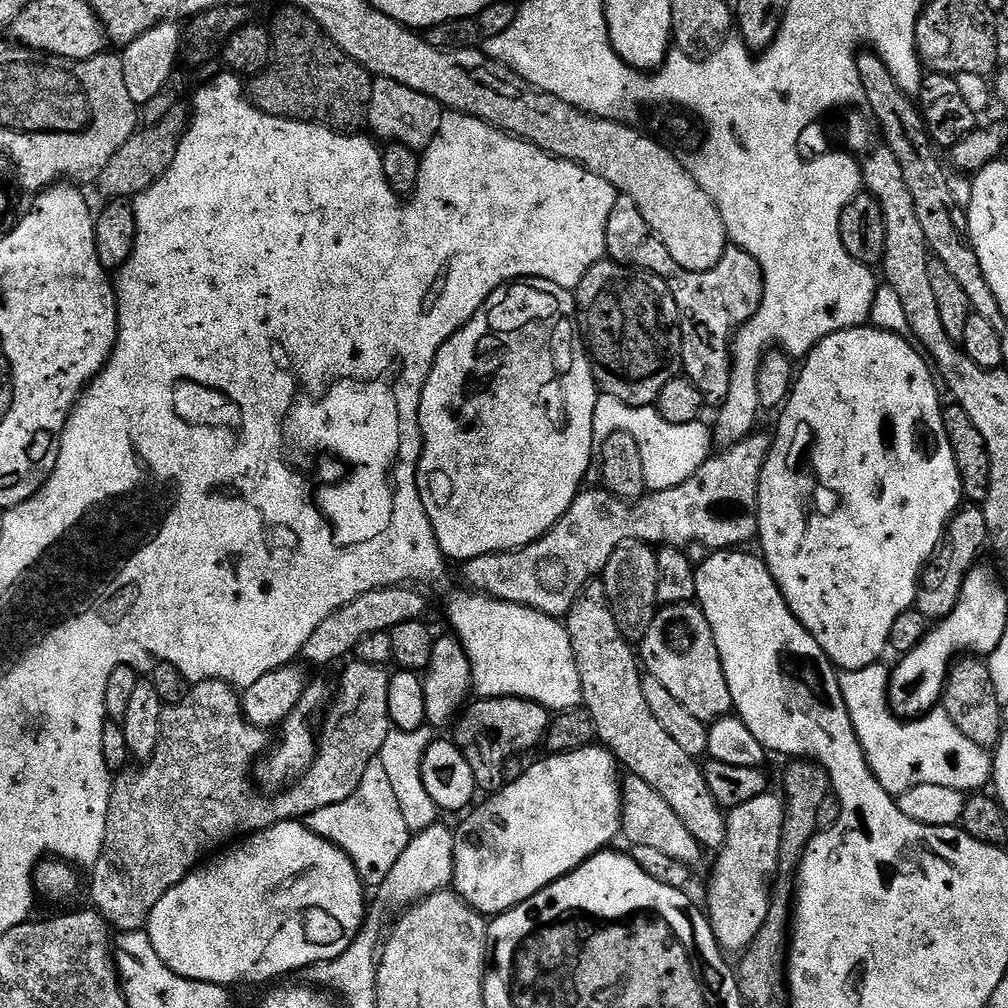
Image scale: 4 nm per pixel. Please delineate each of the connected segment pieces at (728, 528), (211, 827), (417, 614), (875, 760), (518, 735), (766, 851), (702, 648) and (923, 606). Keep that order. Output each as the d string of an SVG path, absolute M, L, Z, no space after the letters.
M761 430L753 431L742 442L717 451L708 457L707 462L698 469L682 486L670 490L648 492L638 500L622 500L613 492L603 487L589 487L582 490L570 502L570 510L558 518L558 522L542 538L530 542L524 548L512 552L482 554L473 560L463 561L464 580L473 593L492 596L495 600L505 600L522 604L545 612L548 616L567 617L570 606L580 593L603 573L610 554L628 540L641 540L653 546L688 546L684 544L705 544L708 550L736 550L740 544L748 544L757 539L760 523L758 522L758 490L760 489L760 471L768 460L772 449L773 437Z
M352 662L352 665L340 676L340 689L337 692L335 689L334 695L331 697L326 709L326 715L323 717L323 720L325 719L324 725L319 725L316 756L312 760L312 765L305 770L304 775L296 783L288 785L287 788L275 794L265 794L263 791L257 790L254 787L253 781L250 779L254 772L254 765L269 747L270 736L265 729L248 722L241 708L241 697L238 695L237 689L221 680L201 680L193 683L182 699L169 703L165 707L164 713L162 714L162 730L160 731L158 744L151 758L147 762L141 763L137 767L140 768L137 772L125 770L113 779L112 793L110 794L110 810L106 818L106 838L102 846L102 854L98 858L96 865L90 870L90 876L92 876L92 900L96 903L93 904L95 911L99 912L117 933L141 931L147 925L154 906L158 906L161 898L174 886L181 884L188 877L188 873L193 871L205 859L204 851L212 852L215 848L222 847L223 844L229 843L228 845L231 845L237 837L247 838L253 832L261 832L283 820L303 821L314 810L322 810L322 806L334 806L334 802L346 802L346 798L350 798L350 794L354 794L354 790L362 782L362 778L366 772L366 766L370 766L370 762L379 757L380 751L382 750L382 742L386 742L388 733L393 731L390 706L388 705L388 699L390 698L389 679L389 673L383 667Z
M397 586L394 588L379 588L370 590L354 602L342 606L314 634L310 634L306 646L302 650L303 659L308 659L312 664L332 664L343 656L351 657L356 644L362 642L368 635L379 632L389 632L394 626L402 626L402 622L421 619L425 614L424 600L420 597L421 589L416 586Z
M881 662L871 664L862 670L853 672L841 671L840 689L842 698L846 702L846 710L850 714L850 722L854 722L854 734L858 734L858 742L864 751L864 763L882 782L884 789L898 798L901 793L910 790L914 786L950 786L954 790L968 794L973 790L980 790L983 784L989 783L992 774L992 756L989 749L978 746L950 722L950 718L942 710L927 712L922 717L914 720L901 720L892 714L888 706L888 678L890 675L889 665Z
M517 696L476 698L461 711L455 721L454 742L474 770L476 787L481 793L492 794L504 787L502 766L515 752L531 752L548 732L549 709L532 700Z
M772 795L750 798L750 802L742 802L742 806L727 813L726 842L718 849L717 856L720 857L708 880L706 915L712 923L716 941L728 954L744 953L766 922L768 899L772 897L772 882L778 870L778 850L784 821L783 799Z
M669 604L666 612L672 615L676 628L684 632L684 645L675 648L664 641L664 616L658 614L654 622L650 622L650 630L646 630L643 640L638 644L638 660L647 675L658 678L694 718L705 722L721 720L733 711L730 698L730 686L726 686L726 674L722 670L725 662L720 656L720 648L714 642L714 634L710 630L710 622L706 622L704 611L699 604Z
M965 503L952 515L948 527L944 530L944 536L936 548L936 553L924 565L924 570L920 573L914 606L926 619L930 622L939 622L947 618L950 610L954 610L962 594L962 586L966 582L968 572L971 568L977 567L979 560L976 559L979 558L980 551L986 548L989 540L984 509L981 505Z

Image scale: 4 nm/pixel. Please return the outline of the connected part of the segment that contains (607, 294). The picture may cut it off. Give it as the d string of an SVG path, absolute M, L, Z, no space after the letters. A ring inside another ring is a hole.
M607 258L600 260L586 274L586 278L582 278L582 282L574 289L576 298L576 314L575 321L578 325L579 335L582 337L582 344L585 344L586 355L592 362L592 376L595 378L599 391L606 396L618 398L618 402L629 404L635 408L647 408L655 405L658 394L662 394L662 386L666 386L666 382L670 382L681 371L682 368L682 330L680 329L680 305L676 303L676 299L670 294L668 284L660 276L656 276L653 272L646 272L634 268L627 268L624 264L616 264L613 260Z

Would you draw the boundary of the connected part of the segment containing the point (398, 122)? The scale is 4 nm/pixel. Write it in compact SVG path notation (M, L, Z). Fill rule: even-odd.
M377 76L372 81L366 124L369 129L372 127L371 135L377 141L405 144L417 150L426 149L430 142L434 142L444 115L444 105L426 94L420 94L418 90L410 90L410 86L402 86L402 82L394 82L394 78Z

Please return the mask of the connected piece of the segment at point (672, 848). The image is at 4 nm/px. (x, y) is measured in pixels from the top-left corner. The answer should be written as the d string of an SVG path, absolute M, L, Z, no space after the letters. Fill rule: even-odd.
M628 774L625 777L620 794L620 826L623 839L628 839L629 845L650 846L653 850L662 850L662 854L666 854L668 858L695 866L700 860L702 849L694 834L686 830L685 824L678 819L678 814L674 814L674 810L670 810L670 805L660 797L658 790L653 790L637 776Z

